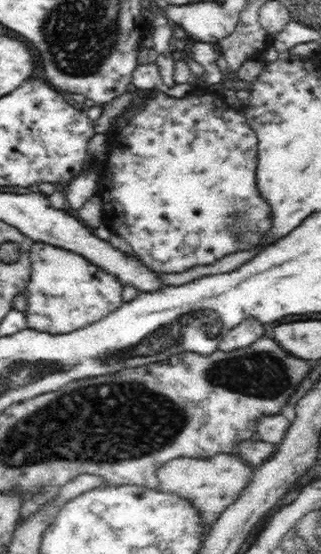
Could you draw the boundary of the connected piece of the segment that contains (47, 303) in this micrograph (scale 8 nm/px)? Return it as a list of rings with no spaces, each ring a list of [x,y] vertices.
[[[34,242],[28,253],[29,260],[31,260],[31,274],[29,274],[28,286],[23,295],[27,302],[24,313],[29,328],[52,335],[67,334],[101,320],[106,314],[121,306],[123,284],[100,266],[93,265],[86,260],[84,256],[44,242]]]

